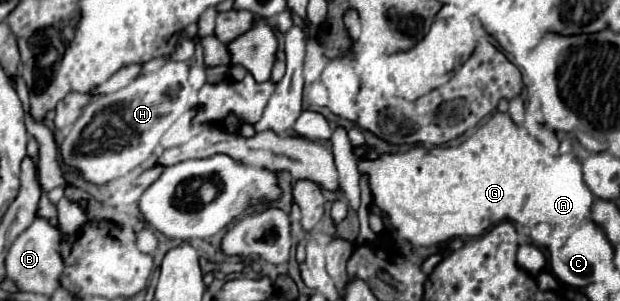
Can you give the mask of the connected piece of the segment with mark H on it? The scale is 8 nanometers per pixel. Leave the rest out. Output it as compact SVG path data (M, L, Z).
M169 60L163 68L137 76L129 86L113 94L93 98L61 144L63 162L69 168L79 170L83 178L93 184L105 184L125 176L147 162L159 146L163 134L193 102L193 90L187 82L191 64L193 60Z

